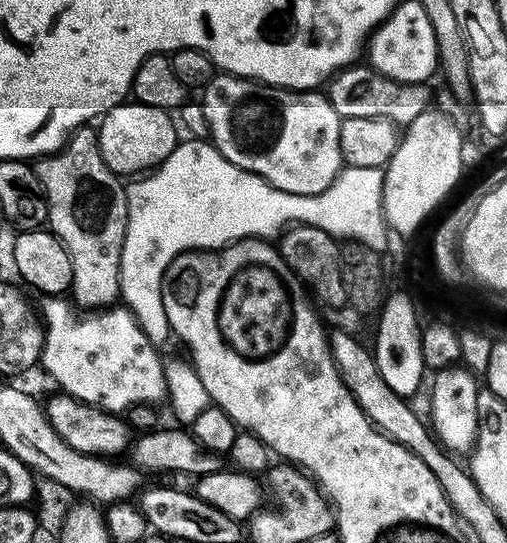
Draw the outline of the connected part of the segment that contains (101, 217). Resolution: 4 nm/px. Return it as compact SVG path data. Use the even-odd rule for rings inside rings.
M83 126L66 141L62 151L43 159L36 168L38 183L46 198L46 214L49 231L68 250L72 258L72 297L82 308L106 310L119 299L122 291L122 247L126 241L126 188L123 181L115 176L114 171L104 162L98 145L98 133L93 127Z

